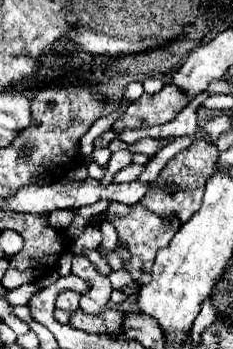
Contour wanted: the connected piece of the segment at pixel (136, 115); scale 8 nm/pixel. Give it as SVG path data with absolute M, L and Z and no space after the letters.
M167 83L157 95L153 95L153 105L141 105L133 103L129 109L121 115L121 119L113 125L113 131L119 133L123 127L133 127L139 129L143 123L145 125L157 125L157 123L167 123L177 117L181 109L185 109L193 99L173 83Z

